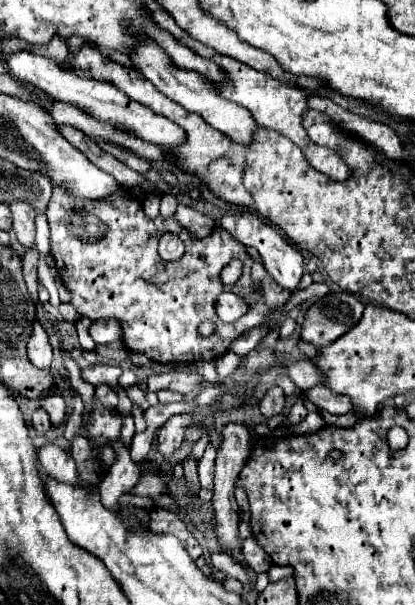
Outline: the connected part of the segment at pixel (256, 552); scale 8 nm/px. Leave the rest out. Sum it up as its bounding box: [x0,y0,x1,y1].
[243,537,271,573]

